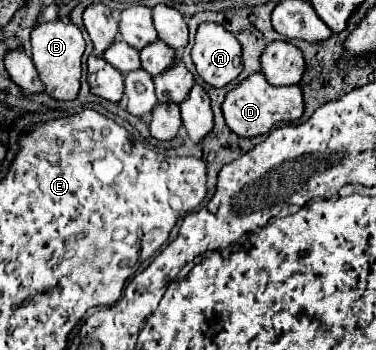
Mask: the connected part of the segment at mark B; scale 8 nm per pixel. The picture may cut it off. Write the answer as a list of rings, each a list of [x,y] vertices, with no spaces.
[[[45,21],[31,29],[31,55],[35,61],[35,67],[41,75],[41,81],[45,85],[45,91],[55,99],[75,99],[79,91],[79,79],[81,79],[81,57],[85,51],[85,39],[81,35],[81,29],[69,21]]]

